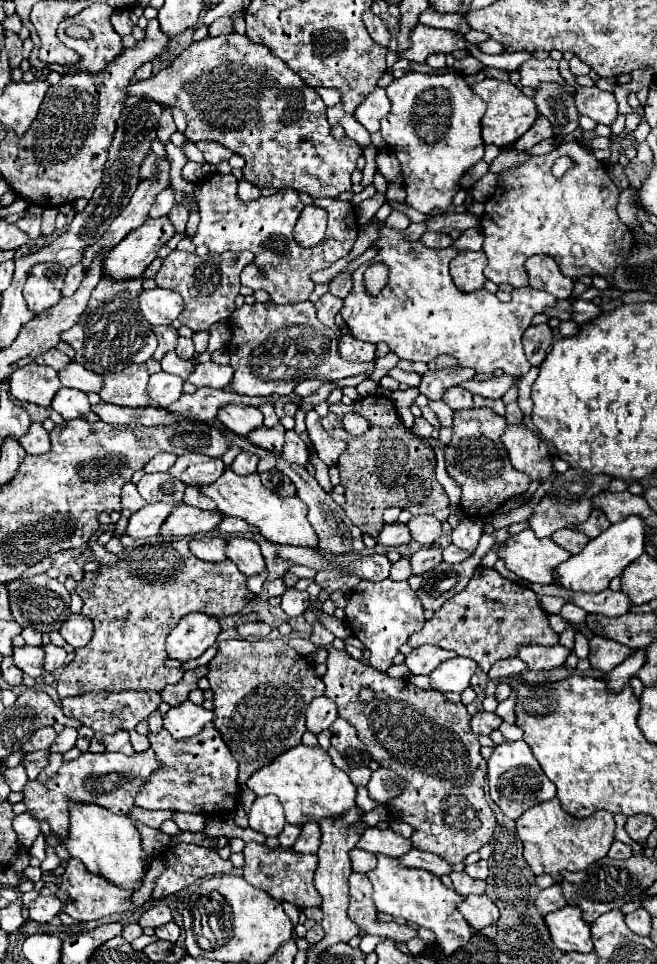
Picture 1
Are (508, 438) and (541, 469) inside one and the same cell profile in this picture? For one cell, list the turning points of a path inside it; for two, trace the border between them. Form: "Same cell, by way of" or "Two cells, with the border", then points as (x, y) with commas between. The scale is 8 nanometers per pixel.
Same cell, by way of (517, 454)

